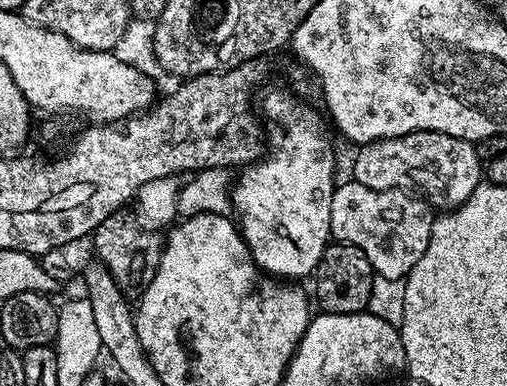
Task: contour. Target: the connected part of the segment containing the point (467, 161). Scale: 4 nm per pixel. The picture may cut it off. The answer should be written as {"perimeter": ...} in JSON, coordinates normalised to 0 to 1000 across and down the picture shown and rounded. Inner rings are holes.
{"perimeter":[[[809,342],[783,358],[740,363],[734,373],[714,376],[702,391],[708,396],[702,399],[700,427],[692,435],[694,451],[700,453],[694,459],[698,474],[736,492],[769,487],[817,492],[840,510],[856,536],[860,528],[866,544],[888,544],[913,528],[949,472],[949,425],[945,435],[945,404],[937,396],[937,383],[939,376],[927,363],[893,358],[886,347],[868,342]]]}

